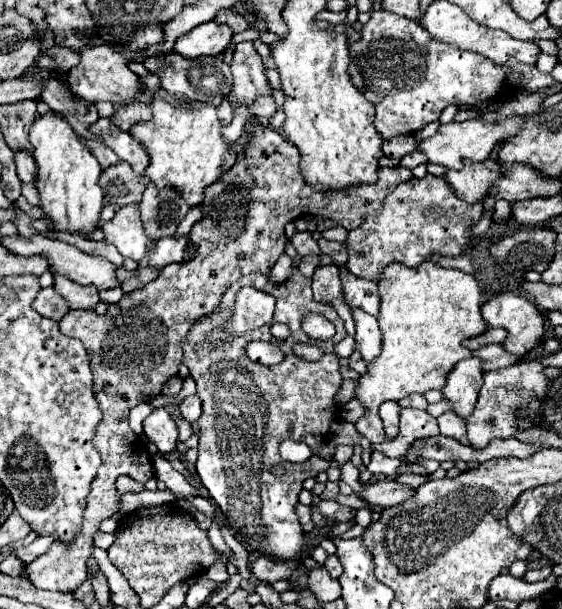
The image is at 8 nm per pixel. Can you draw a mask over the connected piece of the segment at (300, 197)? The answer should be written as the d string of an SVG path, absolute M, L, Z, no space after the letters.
M257 128L255 134L251 136L249 144L245 146L245 158L237 160L235 166L225 172L223 180L211 186L205 194L205 200L201 204L203 208L203 220L197 222L189 234L193 246L197 248L197 256L189 262L181 264L169 264L161 270L159 278L143 286L141 290L135 290L131 294L125 294L117 304L111 304L105 316L97 316L93 310L71 310L61 322L59 328L65 336L77 338L85 344L89 362L91 362L91 372L93 372L93 392L99 402L99 410L103 412L101 424L93 436L93 446L101 454L101 466L97 470L95 480L91 482L91 494L87 498L87 510L85 510L85 520L83 520L83 530L75 538L73 544L63 546L61 542L53 542L49 552L39 556L27 566L27 578L33 586L41 590L57 590L57 592L75 592L83 580L89 576L87 574L87 560L93 552L93 536L99 530L99 524L107 518L111 518L115 512L119 512L119 492L115 488L115 480L123 474L131 476L137 482L147 482L153 478L153 464L151 458L139 458L139 452L135 452L137 446L137 436L131 436L131 428L127 424L129 410L141 402L145 402L151 396L161 394L163 384L177 376L179 364L183 360L183 344L187 340L187 332L193 326L195 320L199 320L205 314L211 314L219 304L225 294L225 290L237 282L239 278L247 274L269 274L279 256L285 252L285 246L289 238L285 236L285 224L293 222L297 218L305 216L325 216L337 220L343 228L353 230L357 228L367 214L379 212L385 196L397 188L397 184L403 184L413 178L411 170L395 166L395 168L381 168L379 170L379 180L377 184L365 184L365 186L355 186L347 188L343 192L317 192L313 186L305 184L299 172L299 150L287 142L279 132L271 128Z

